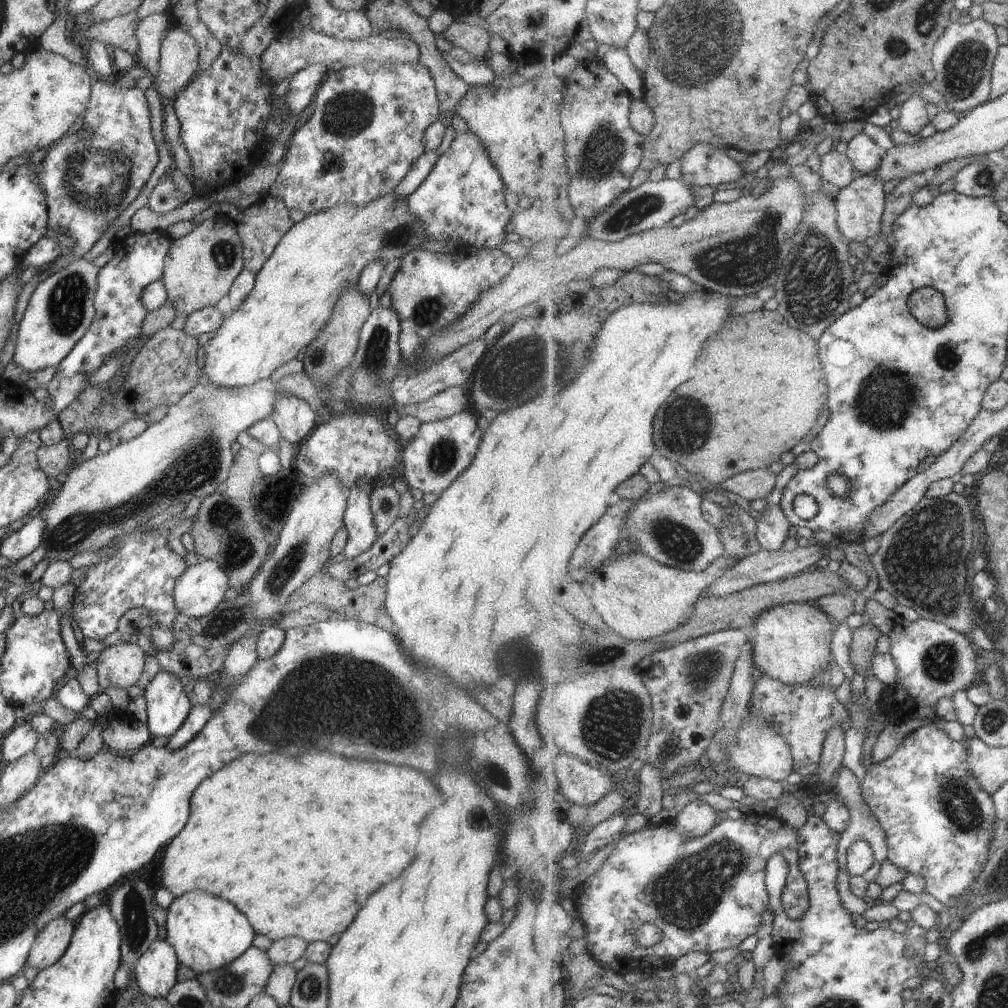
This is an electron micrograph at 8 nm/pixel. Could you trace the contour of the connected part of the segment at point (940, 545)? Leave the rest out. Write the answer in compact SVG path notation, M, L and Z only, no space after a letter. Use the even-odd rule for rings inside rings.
M961 493L934 499L923 497L910 513L879 536L879 548L870 558L880 580L880 588L887 590L897 602L912 608L924 619L942 621L949 628L968 637L978 626L975 622L988 621L981 608L975 606L975 598L967 592L967 562L975 542L975 520L969 500Z

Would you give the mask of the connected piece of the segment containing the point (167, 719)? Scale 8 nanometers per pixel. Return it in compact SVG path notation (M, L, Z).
M159 669L143 688L147 728L151 739L175 732L192 707L183 692L184 681L169 671Z

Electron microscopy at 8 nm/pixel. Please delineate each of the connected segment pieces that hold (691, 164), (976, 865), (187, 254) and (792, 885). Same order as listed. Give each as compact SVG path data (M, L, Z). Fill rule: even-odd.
M701 143L689 150L681 165L681 178L685 184L719 186L725 182L745 179L744 170L725 151L711 143Z
M937 718L929 721L925 726L913 730L913 736L905 736L897 747L897 750L887 760L873 766L867 764L866 775L862 782L862 795L870 810L875 814L875 818L878 819L883 830L886 832L889 845L888 859L895 866L906 870L908 873L922 876L926 880L926 892L944 906L956 906L967 890L978 879L980 872L984 869L986 862L990 858L989 846L991 846L991 841L996 838L996 829L998 828L1000 818L998 817L992 796L981 786L970 770L969 752L967 752L965 740L954 742L947 734L943 734L941 730L937 730L933 726L936 722Z
M215 214L211 219L197 223L189 233L170 241L160 276L166 290L165 303L185 315L203 307L214 306L228 293L231 283L242 269L242 246L235 223L228 216Z
M743 811L741 818L736 820L727 818L715 825L709 834L687 841L682 834L679 834L675 823L669 824L669 822L665 822L662 817L660 817L653 822L649 822L646 829L620 838L602 867L592 875L588 877L581 877L578 874L569 875L561 892L555 898L555 906L560 906L572 916L575 927L574 940L577 944L584 947L584 949L604 968L613 970L615 976L635 969L641 971L656 971L658 968L672 968L673 964L675 964L675 960L679 960L681 956L685 956L685 954L689 954L689 952L705 952L705 954L713 956L719 951L734 949L737 946L741 946L741 942L743 942L745 938L749 938L751 934L757 934L757 932L759 932L756 928L759 928L759 924L761 924L761 920L763 920L763 914L771 909L770 891L766 883L766 870L769 860L771 860L773 855L783 854L788 862L788 879L785 892L783 893L784 907L788 915L790 918L798 919L809 910L810 892L805 875L800 867L798 836L799 830L790 826L787 822L783 822L779 818L772 817L771 815L759 815L757 813ZM644 922L656 925L661 932L660 941L652 947L643 947L637 943L636 928Z

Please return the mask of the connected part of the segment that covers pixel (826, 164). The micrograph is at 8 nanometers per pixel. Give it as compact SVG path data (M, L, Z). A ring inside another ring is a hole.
M830 150L821 157L819 170L823 180L841 189L848 187L857 177L857 170L846 153Z

